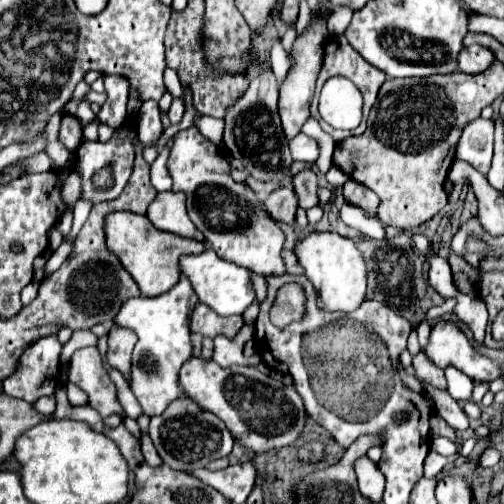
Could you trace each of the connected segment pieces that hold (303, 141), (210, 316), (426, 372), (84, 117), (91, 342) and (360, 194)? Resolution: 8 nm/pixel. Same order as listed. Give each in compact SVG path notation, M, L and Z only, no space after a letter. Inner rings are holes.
M298 134L290 140L290 150L294 160L306 160L306 162L316 162L318 158L318 144L306 134Z
M196 304L190 316L190 330L202 334L204 338L234 338L242 326L244 322L240 320L240 316L216 316L216 312L212 312L212 308L208 308L206 304Z
M420 352L418 356L414 356L412 366L414 366L414 370L416 370L416 378L418 378L418 380L422 380L422 382L426 382L426 384L430 384L430 386L434 386L434 388L446 390L446 378L444 378L442 370L436 368L436 366L424 356L424 352Z
M82 100L80 104L78 104L78 110L76 110L76 116L80 118L80 122L82 122L82 126L86 126L88 122L92 122L94 118L96 118L96 114L90 110L90 102L88 100Z
M78 330L72 334L70 342L64 344L62 348L62 354L60 354L60 362L62 362L62 368L66 368L66 364L70 362L70 356L82 348L82 346L96 346L98 344L98 336L94 336L90 330Z
M350 178L350 180L346 182L344 190L346 190L346 202L350 202L352 206L362 208L368 218L376 218L380 200L378 200L378 196L376 196L368 186L364 186L364 184L360 184L358 180L352 180L352 178Z

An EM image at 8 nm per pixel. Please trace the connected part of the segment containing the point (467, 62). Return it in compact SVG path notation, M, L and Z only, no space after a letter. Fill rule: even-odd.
M466 46L460 50L460 56L458 56L458 70L460 72L482 72L484 68L488 68L488 64L492 64L494 56L492 52L488 52L488 48L484 46Z

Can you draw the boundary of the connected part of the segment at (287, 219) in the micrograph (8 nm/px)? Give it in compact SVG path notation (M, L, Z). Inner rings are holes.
M290 186L278 188L272 194L268 194L268 198L264 200L264 206L268 208L268 212L272 212L272 218L284 224L294 224L294 214L296 214L296 206L298 206L298 198L296 192Z

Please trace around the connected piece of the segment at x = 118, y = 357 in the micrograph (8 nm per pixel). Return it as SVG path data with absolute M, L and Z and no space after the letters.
M112 328L108 334L108 350L106 350L106 362L110 368L116 368L126 382L130 382L130 356L132 348L136 344L136 334L128 332L128 328Z

